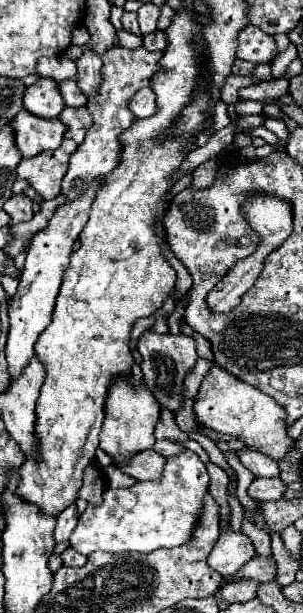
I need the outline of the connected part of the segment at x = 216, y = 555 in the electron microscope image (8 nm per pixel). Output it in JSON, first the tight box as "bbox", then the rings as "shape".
{"bbox":[207,527,255,577],"shape":[[[231,527],[227,531],[221,533],[217,545],[213,547],[213,551],[207,557],[207,563],[221,573],[223,577],[231,577],[233,573],[237,573],[251,557],[255,555],[253,543],[249,541],[249,537],[245,537],[243,533],[235,533]]]}

